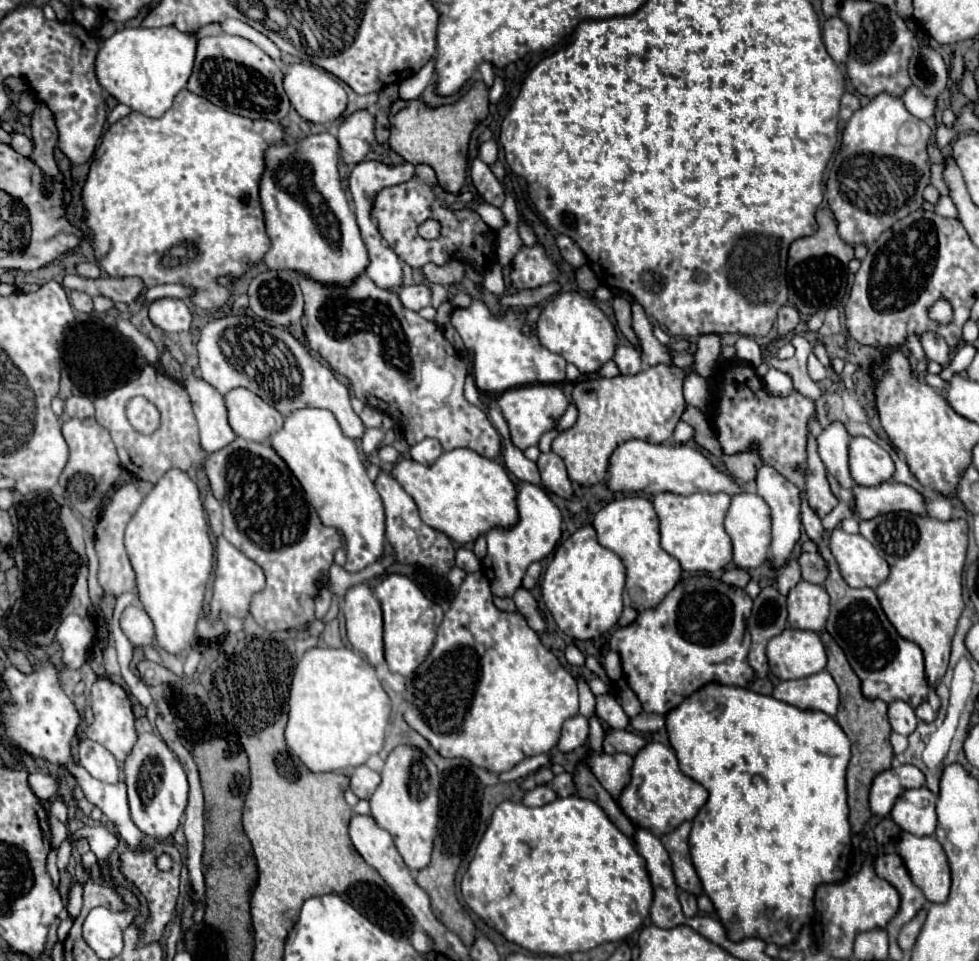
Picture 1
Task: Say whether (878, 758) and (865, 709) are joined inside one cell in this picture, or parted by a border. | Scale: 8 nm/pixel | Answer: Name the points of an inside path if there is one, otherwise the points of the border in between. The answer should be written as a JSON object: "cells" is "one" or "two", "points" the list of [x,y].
{"cells":"one","points":[[876,732]]}

